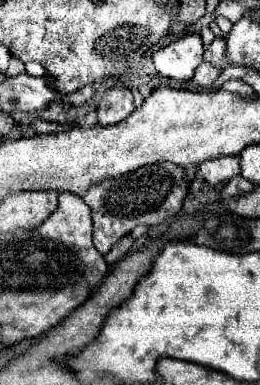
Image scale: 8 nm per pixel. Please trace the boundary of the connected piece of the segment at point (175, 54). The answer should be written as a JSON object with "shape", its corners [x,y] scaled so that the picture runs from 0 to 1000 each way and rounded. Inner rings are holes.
{"shape":[[[723,88],[677,109],[662,109],[638,125],[615,125],[592,140],[592,171],[600,182],[638,197],[692,213],[715,213],[738,203],[738,187],[777,161],[777,99],[762,88]]]}

